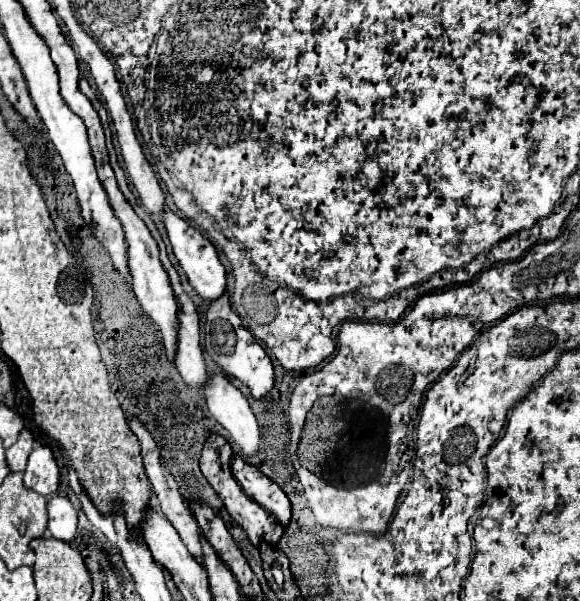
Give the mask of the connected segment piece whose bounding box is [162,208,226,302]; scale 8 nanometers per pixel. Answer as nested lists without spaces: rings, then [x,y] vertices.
[[[166,208],[162,220],[166,224],[166,232],[168,232],[168,238],[172,244],[172,252],[178,258],[178,262],[180,262],[184,274],[188,276],[188,282],[192,284],[192,288],[198,292],[200,298],[204,298],[208,302],[218,300],[226,290],[226,276],[224,276],[224,266],[218,260],[218,252],[216,252],[214,244],[206,236],[202,236],[196,228],[192,228],[186,220],[176,216],[170,208]]]

